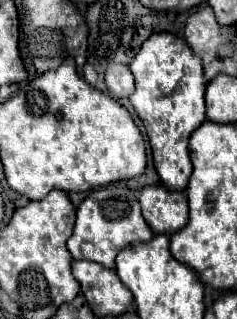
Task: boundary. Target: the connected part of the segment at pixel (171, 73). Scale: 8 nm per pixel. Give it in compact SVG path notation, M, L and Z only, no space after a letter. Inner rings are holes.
M154 34L130 62L130 72L136 78L136 90L130 102L142 120L154 156L156 172L168 190L184 192L192 174L188 152L190 134L206 120L202 60L192 54L188 44L174 34Z

